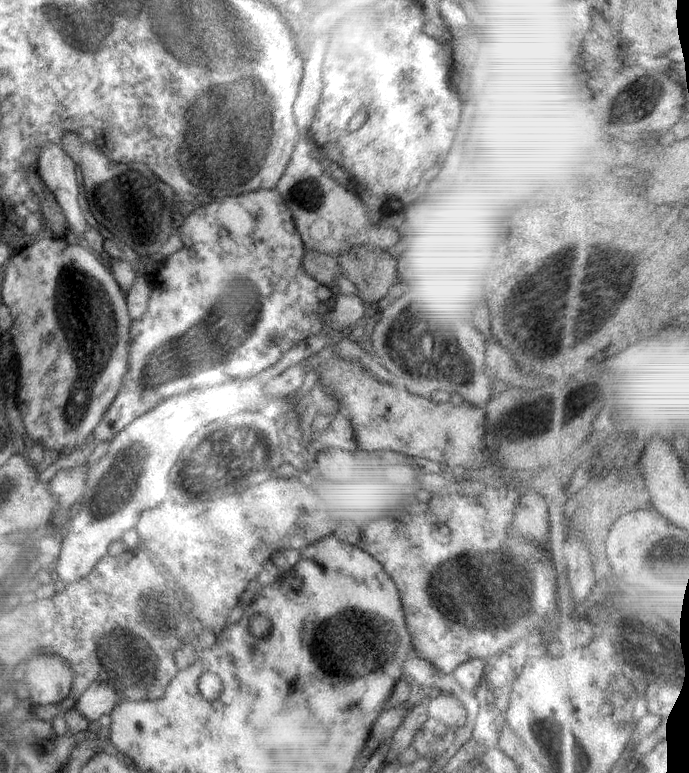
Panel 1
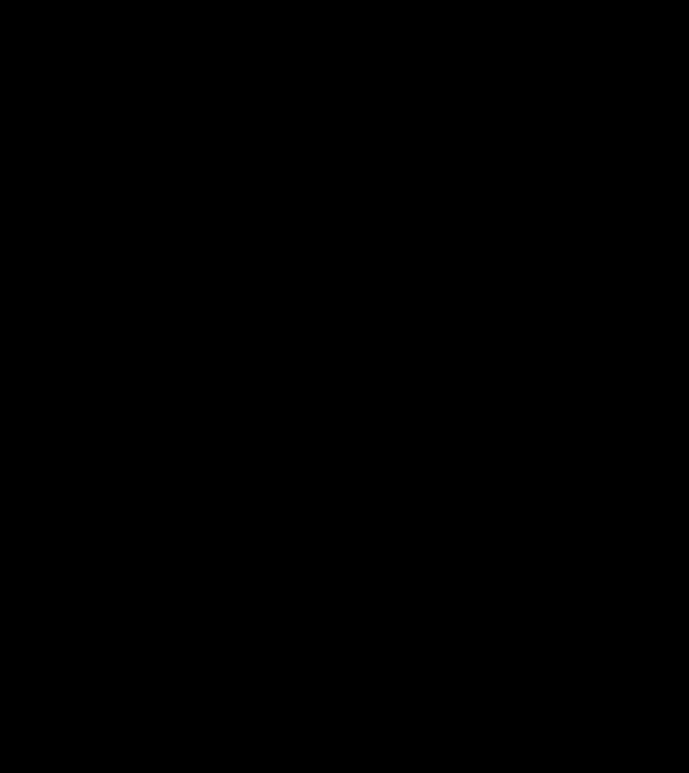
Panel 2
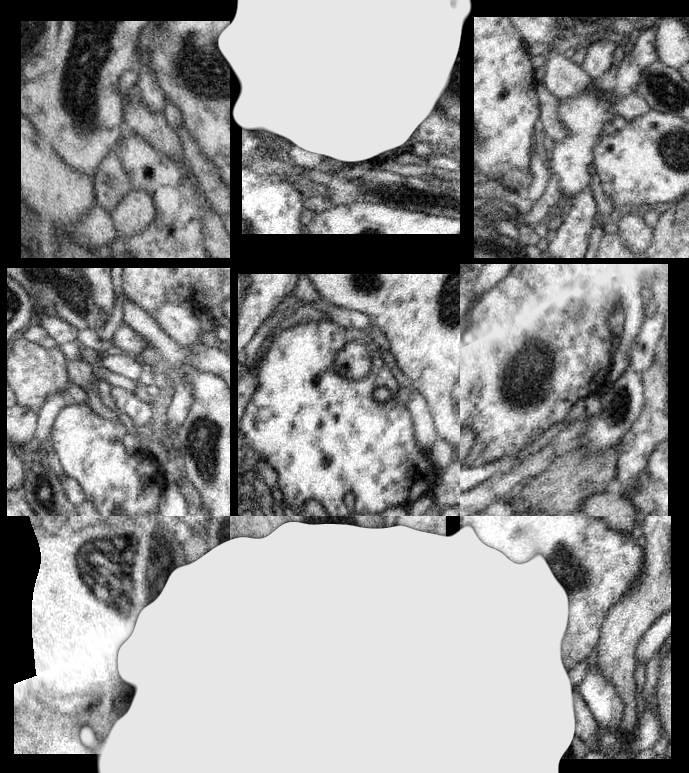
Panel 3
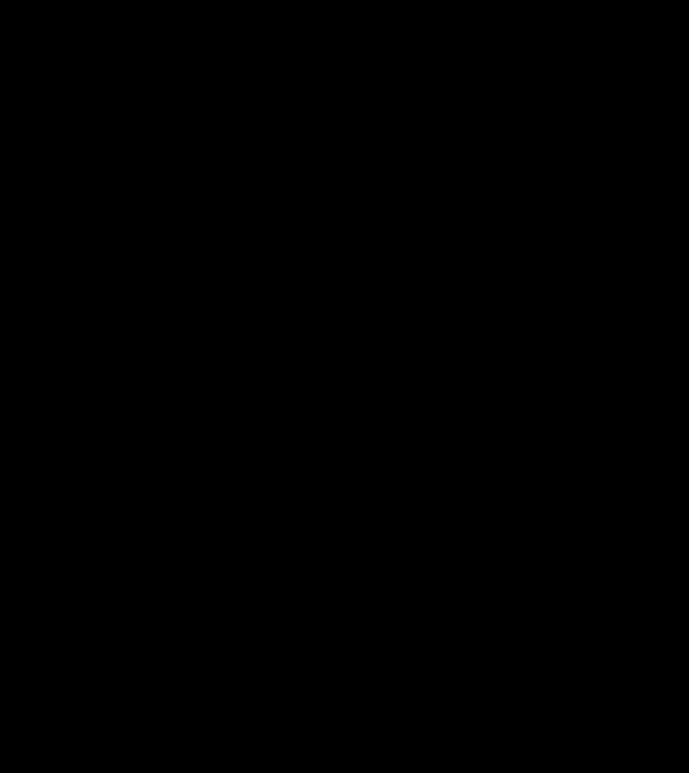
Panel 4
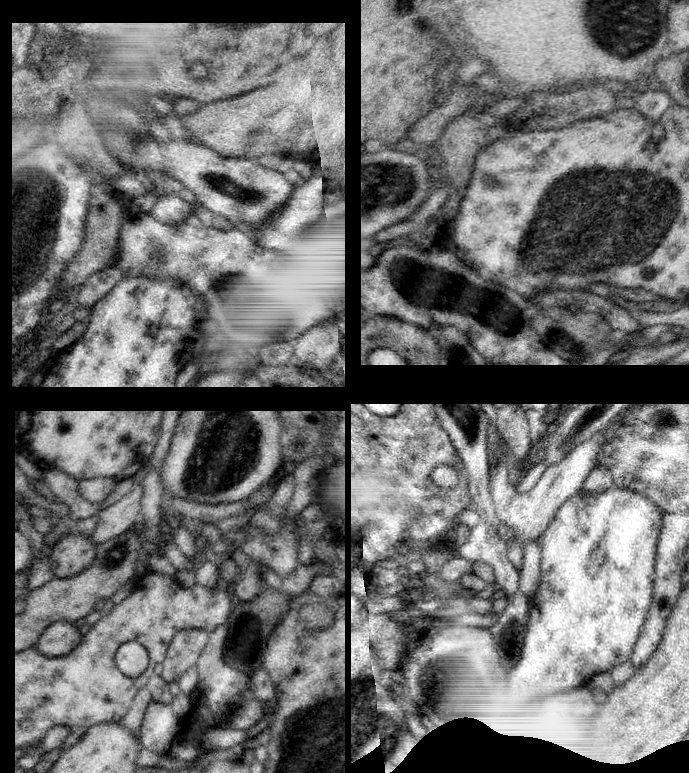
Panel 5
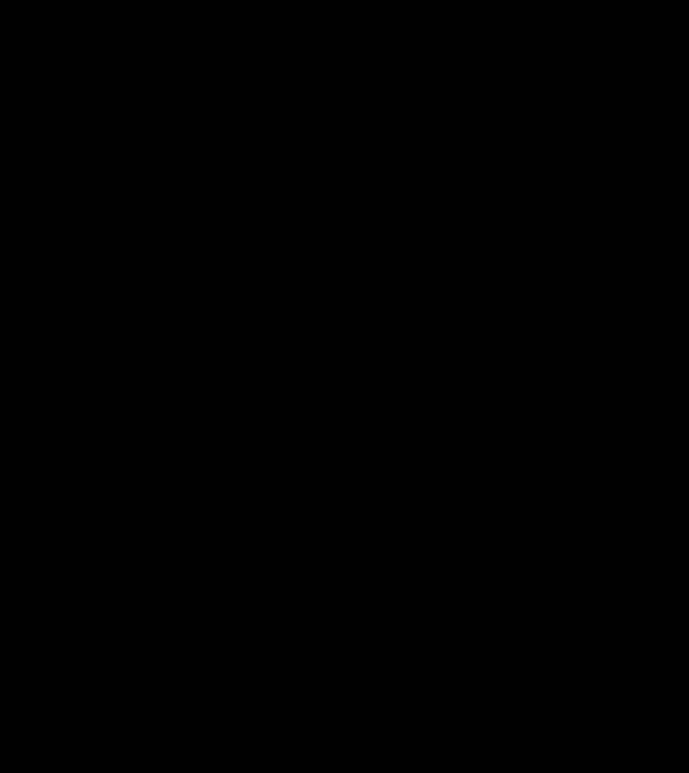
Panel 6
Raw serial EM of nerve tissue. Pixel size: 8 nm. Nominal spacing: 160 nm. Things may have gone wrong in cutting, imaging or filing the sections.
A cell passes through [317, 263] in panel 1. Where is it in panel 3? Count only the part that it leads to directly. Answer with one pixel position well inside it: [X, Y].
[611, 513]

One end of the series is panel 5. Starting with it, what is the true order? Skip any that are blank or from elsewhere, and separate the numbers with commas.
5, 3, 1

